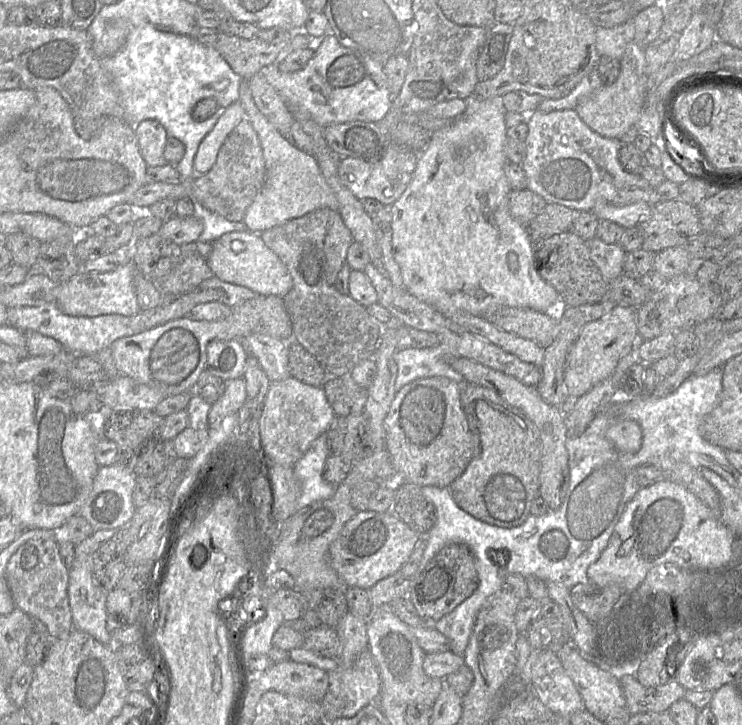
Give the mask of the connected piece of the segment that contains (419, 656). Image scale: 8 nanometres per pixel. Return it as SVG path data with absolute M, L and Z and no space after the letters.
M388 608L375 609L367 624L368 649L381 678L381 706L410 703L432 706L445 684L445 679L428 676L423 670L426 652L419 646L411 627Z

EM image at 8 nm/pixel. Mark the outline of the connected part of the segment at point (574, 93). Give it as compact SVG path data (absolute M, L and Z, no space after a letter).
M596 68L586 75L567 96L560 99L542 99L538 110L549 113L556 110L575 109L581 99L589 96L602 86L602 81Z

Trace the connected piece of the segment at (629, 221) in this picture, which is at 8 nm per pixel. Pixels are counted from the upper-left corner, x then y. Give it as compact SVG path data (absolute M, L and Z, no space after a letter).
M644 201L626 206L615 206L598 203L591 210L599 220L609 220L623 228L633 228L639 225L650 212L650 205Z

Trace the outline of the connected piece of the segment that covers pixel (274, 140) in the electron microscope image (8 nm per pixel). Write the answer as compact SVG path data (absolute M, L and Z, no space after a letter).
M244 79L239 88L239 102L245 110L246 118L258 135L266 168L265 183L247 209L243 219L248 230L260 234L319 209L328 208L338 211L338 200L325 181L315 157L297 148L278 132L257 108L247 80Z

